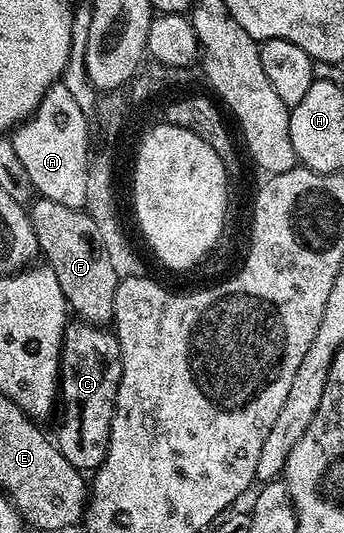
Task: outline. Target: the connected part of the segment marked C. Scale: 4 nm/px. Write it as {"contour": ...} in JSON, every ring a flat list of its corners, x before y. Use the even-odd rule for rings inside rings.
{"contour":[[81,321,67,322,66,332,62,338,62,362,60,364,60,415,62,411,62,420,58,423,58,435,56,434,56,442,60,453,64,453,64,457,68,460,68,465,72,465,77,471,83,473,93,473,98,470,98,466,104,461,104,457,108,453,108,437,112,429,112,417,116,409,116,393,120,389,120,373,122,372,122,358,120,357,120,345,118,337,113,330,107,329,102,325,92,323,83,323]]}

